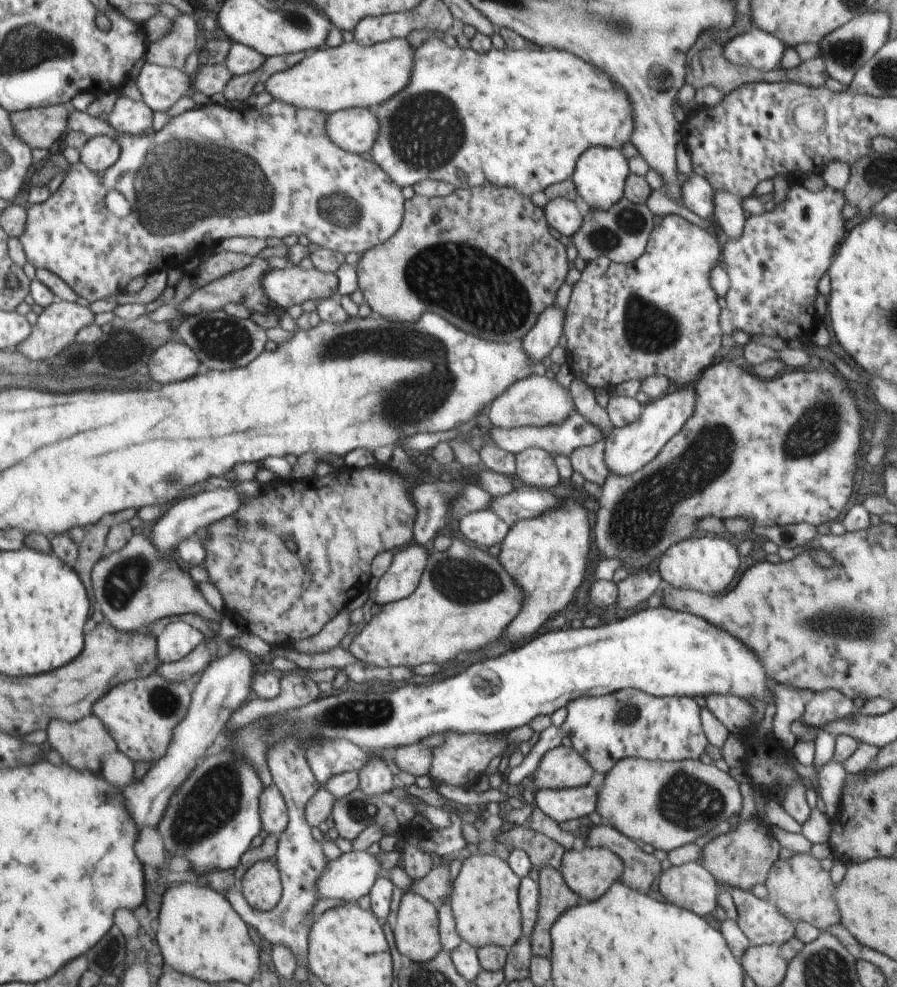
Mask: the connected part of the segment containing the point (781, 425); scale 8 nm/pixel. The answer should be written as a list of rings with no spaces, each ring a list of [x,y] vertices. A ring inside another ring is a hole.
[[[725,360],[723,363],[719,363],[717,365],[711,365],[706,370],[703,370],[702,374],[699,376],[698,380],[694,384],[694,389],[697,394],[697,405],[695,413],[687,420],[686,424],[683,426],[683,429],[680,430],[678,434],[675,434],[664,446],[663,449],[649,462],[646,463],[636,474],[624,475],[620,476],[616,473],[613,473],[609,470],[607,474],[606,480],[604,484],[601,486],[600,494],[597,496],[598,502],[598,511],[596,512],[596,521],[594,524],[594,544],[597,546],[598,555],[600,554],[602,559],[606,558],[618,558],[618,560],[622,560],[626,566],[632,566],[635,572],[638,572],[642,569],[646,569],[648,566],[655,564],[658,562],[658,558],[661,554],[672,545],[678,544],[682,541],[687,541],[688,539],[692,539],[696,537],[696,532],[698,529],[698,522],[702,520],[702,518],[706,518],[706,516],[714,516],[714,518],[720,518],[720,520],[728,520],[728,518],[742,518],[742,520],[746,520],[746,522],[750,522],[750,524],[754,524],[754,526],[758,526],[758,531],[762,530],[762,526],[766,526],[763,532],[774,534],[776,529],[782,530],[783,526],[788,526],[788,524],[798,524],[798,522],[808,522],[808,524],[814,524],[814,526],[818,526],[819,524],[830,524],[833,520],[836,520],[838,516],[841,516],[842,510],[846,508],[846,504],[848,504],[848,500],[850,500],[850,496],[852,496],[852,486],[854,486],[854,474],[856,471],[856,452],[858,452],[858,446],[860,444],[860,428],[862,428],[862,416],[860,416],[860,412],[856,410],[856,402],[854,402],[854,396],[852,396],[852,392],[850,388],[847,388],[847,382],[843,377],[840,376],[839,373],[835,371],[830,372],[824,368],[819,368],[820,370],[815,372],[806,372],[806,371],[798,371],[798,372],[788,372],[778,375],[773,379],[764,379],[760,376],[755,376],[755,374],[750,372],[750,370],[744,370],[742,366],[738,366],[735,364],[733,360]]]

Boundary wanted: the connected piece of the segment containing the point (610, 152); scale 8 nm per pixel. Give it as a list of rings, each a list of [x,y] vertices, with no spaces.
[[[591,147],[576,161],[571,179],[583,207],[610,210],[624,198],[625,180],[630,173],[628,159],[622,151],[606,147]]]

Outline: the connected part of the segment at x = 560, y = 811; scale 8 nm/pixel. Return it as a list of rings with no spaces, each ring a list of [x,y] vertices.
[[[590,785],[569,789],[538,789],[534,795],[537,807],[557,823],[584,818],[596,808],[597,790]]]

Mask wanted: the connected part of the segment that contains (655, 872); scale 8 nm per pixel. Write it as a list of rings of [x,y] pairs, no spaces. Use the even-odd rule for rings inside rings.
[[[595,825],[586,837],[586,846],[604,847],[611,850],[623,862],[624,870],[620,882],[639,893],[648,894],[652,882],[660,877],[660,861],[645,853],[641,846],[624,836],[612,825]]]

